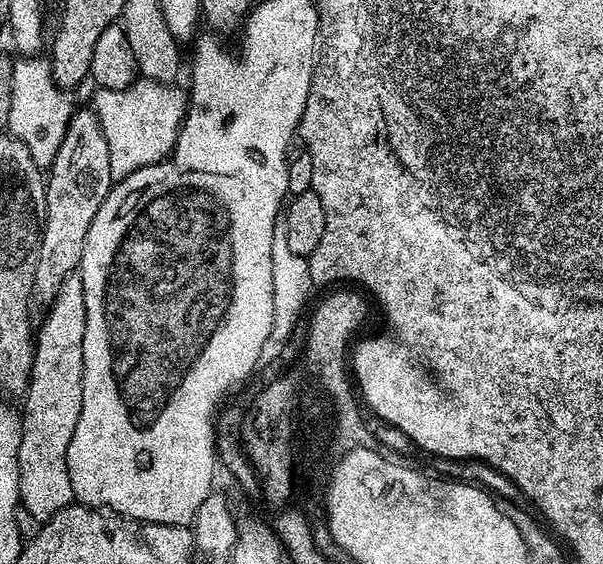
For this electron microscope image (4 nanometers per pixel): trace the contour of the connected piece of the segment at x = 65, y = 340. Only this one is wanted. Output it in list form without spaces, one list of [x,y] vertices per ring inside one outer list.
[[[73,272],[61,284],[57,296],[46,307],[47,315],[43,323],[38,323],[35,338],[35,359],[31,369],[31,382],[22,399],[21,448],[19,449],[19,501],[21,506],[29,510],[41,523],[48,522],[58,510],[75,502],[73,484],[67,471],[67,453],[69,440],[73,440],[73,428],[77,428],[77,420],[81,416],[81,400],[83,399],[83,345],[85,344],[85,288],[81,284],[81,276]]]

